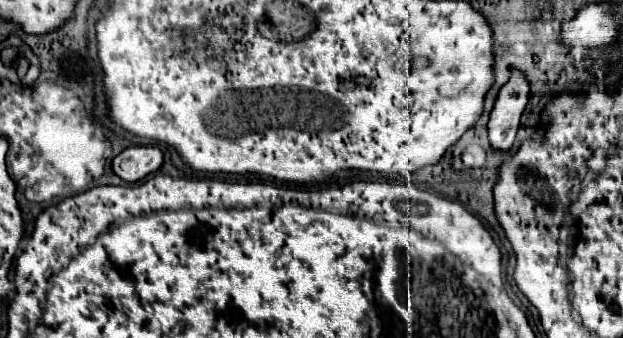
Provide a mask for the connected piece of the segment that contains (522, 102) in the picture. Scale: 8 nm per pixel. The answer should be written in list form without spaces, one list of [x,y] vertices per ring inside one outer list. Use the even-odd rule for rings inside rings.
[[[518,69],[512,71],[510,81],[500,89],[496,105],[488,121],[488,137],[494,149],[508,151],[514,143],[520,115],[526,109],[530,97],[530,83]]]

